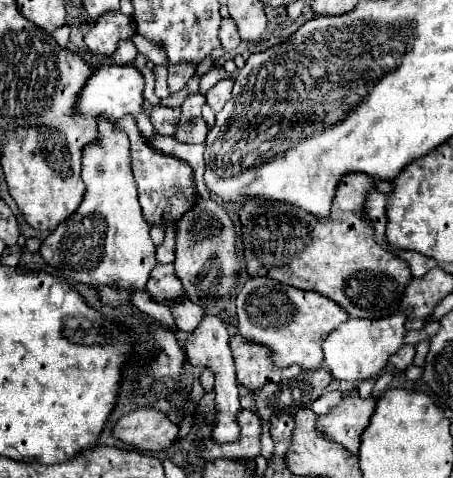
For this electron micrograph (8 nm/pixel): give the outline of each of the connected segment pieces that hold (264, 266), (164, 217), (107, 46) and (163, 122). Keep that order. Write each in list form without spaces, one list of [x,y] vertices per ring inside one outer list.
[[[363,173],[345,175],[337,185],[331,205],[331,215],[327,219],[313,217],[311,213],[299,207],[279,201],[267,201],[259,197],[245,199],[239,209],[239,221],[241,221],[241,241],[243,241],[247,273],[251,277],[255,275],[269,277],[303,291],[317,291],[329,297],[331,301],[335,301],[339,307],[343,307],[349,313],[349,317],[379,319],[397,313],[403,289],[411,281],[411,271],[403,259],[389,253],[387,249],[381,249],[373,239],[373,229],[363,213],[363,203],[373,183],[375,181]]]
[[[131,115],[117,119],[113,123],[117,131],[125,131],[129,141],[131,141],[131,169],[133,169],[133,179],[137,183],[137,193],[139,193],[139,203],[143,207],[143,215],[147,223],[175,223],[183,213],[187,213],[195,201],[195,181],[193,181],[193,169],[189,163],[185,163],[179,157],[173,155],[163,155],[149,147],[149,143],[143,139],[141,131],[137,129],[137,123]]]
[[[111,11],[107,15],[101,15],[97,23],[87,31],[85,45],[95,55],[111,57],[119,45],[121,39],[131,39],[135,35],[135,23],[121,15],[119,11]]]
[[[155,105],[153,111],[151,111],[151,121],[155,123],[155,129],[159,131],[159,135],[171,135],[173,137],[175,131],[177,131],[179,109]]]

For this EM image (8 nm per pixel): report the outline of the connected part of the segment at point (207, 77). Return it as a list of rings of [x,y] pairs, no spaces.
[[[211,69],[211,71],[207,71],[207,73],[201,77],[201,87],[199,87],[199,91],[206,94],[219,79],[235,79],[235,75],[237,75],[237,73],[227,73],[225,69],[221,69],[221,71]]]

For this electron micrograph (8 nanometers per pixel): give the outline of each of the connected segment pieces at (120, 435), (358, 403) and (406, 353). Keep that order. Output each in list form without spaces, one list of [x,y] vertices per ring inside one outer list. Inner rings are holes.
[[[143,407],[123,415],[111,429],[111,435],[135,449],[163,451],[175,443],[177,431],[179,427],[171,423],[165,413]]]
[[[343,391],[341,403],[329,409],[325,415],[317,417],[315,429],[321,431],[327,439],[343,445],[347,451],[357,455],[361,445],[361,433],[375,413],[375,403],[377,397],[373,395],[361,399],[357,391]]]
[[[403,345],[395,355],[391,355],[389,363],[391,363],[397,371],[405,371],[409,365],[413,365],[413,357],[415,357],[415,347]]]

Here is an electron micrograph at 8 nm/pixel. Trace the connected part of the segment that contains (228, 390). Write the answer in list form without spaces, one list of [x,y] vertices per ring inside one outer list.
[[[205,315],[203,321],[195,331],[189,333],[185,341],[185,357],[191,361],[191,365],[205,365],[215,375],[215,403],[217,403],[217,415],[215,415],[215,429],[213,439],[219,443],[231,443],[239,439],[239,427],[237,427],[237,413],[241,409],[239,405],[239,391],[235,381],[235,365],[229,351],[229,331],[227,325],[217,315]]]

